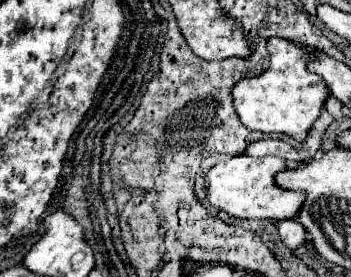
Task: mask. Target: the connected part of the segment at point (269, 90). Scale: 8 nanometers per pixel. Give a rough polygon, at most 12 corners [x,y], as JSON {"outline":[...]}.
{"outline":[[268,38],[270,68],[232,90],[250,130],[306,138],[328,96],[306,50]]}

